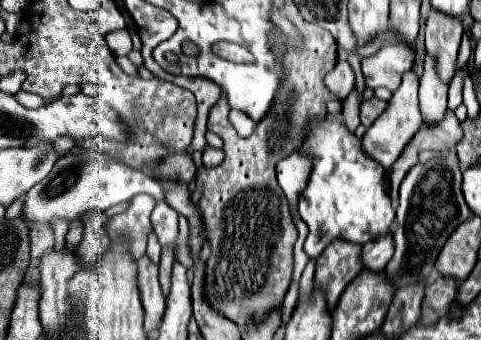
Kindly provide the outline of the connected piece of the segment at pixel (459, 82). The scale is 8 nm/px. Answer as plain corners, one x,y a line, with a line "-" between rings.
455,76
449,84
449,110
455,110
461,104
461,92
463,92
463,76

